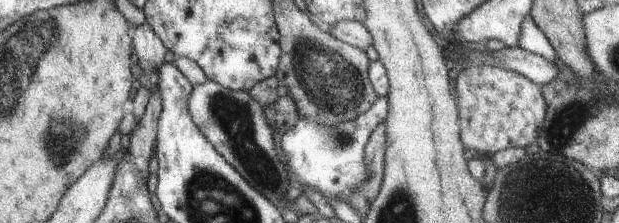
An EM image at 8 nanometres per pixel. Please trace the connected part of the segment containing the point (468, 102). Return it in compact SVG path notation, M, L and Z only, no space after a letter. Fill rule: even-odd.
M467 65L454 80L454 96L457 104L459 137L463 147L478 155L492 155L508 147L523 148L536 142L545 115L545 100L541 86L530 82L521 74L488 65Z

